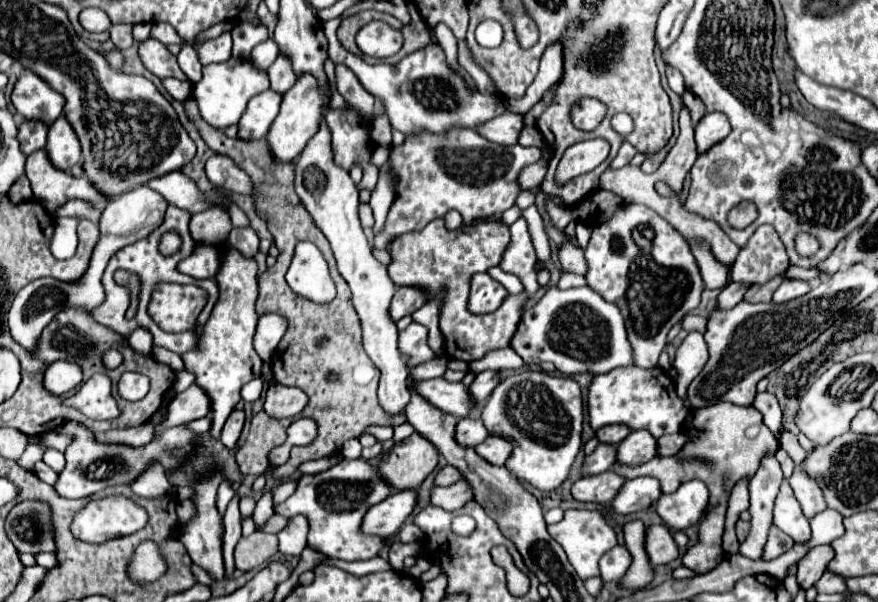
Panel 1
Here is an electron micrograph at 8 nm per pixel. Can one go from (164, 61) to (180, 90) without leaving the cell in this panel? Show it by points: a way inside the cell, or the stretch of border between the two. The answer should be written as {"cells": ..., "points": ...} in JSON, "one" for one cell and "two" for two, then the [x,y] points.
{"cells":"two","points":[[162,80],[170,77],[181,79],[182,81],[189,80]]}

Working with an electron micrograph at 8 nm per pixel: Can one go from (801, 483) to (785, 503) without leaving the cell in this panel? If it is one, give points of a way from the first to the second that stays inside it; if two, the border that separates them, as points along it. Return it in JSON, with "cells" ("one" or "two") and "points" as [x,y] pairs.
{"cells":"two","points":[[789,480],[794,497],[798,500],[806,519],[810,520]]}

